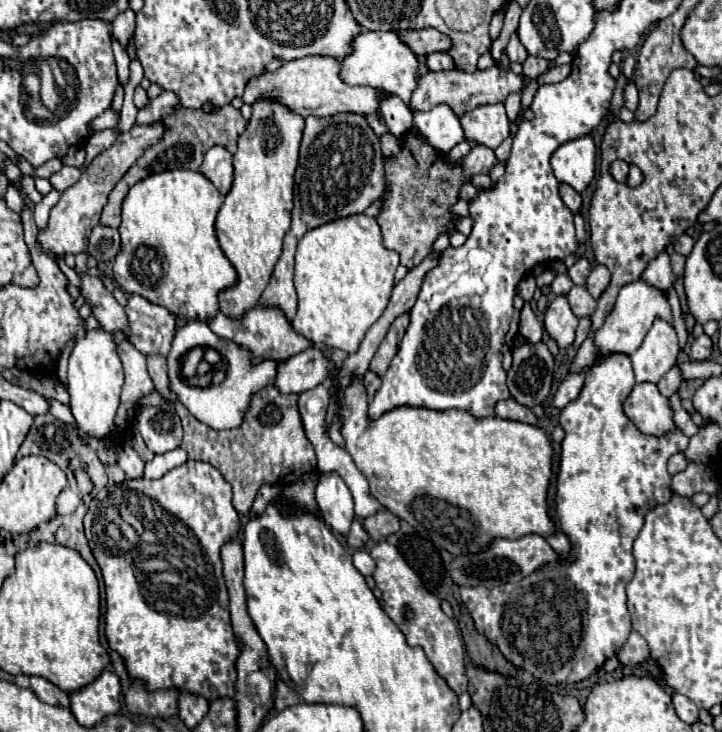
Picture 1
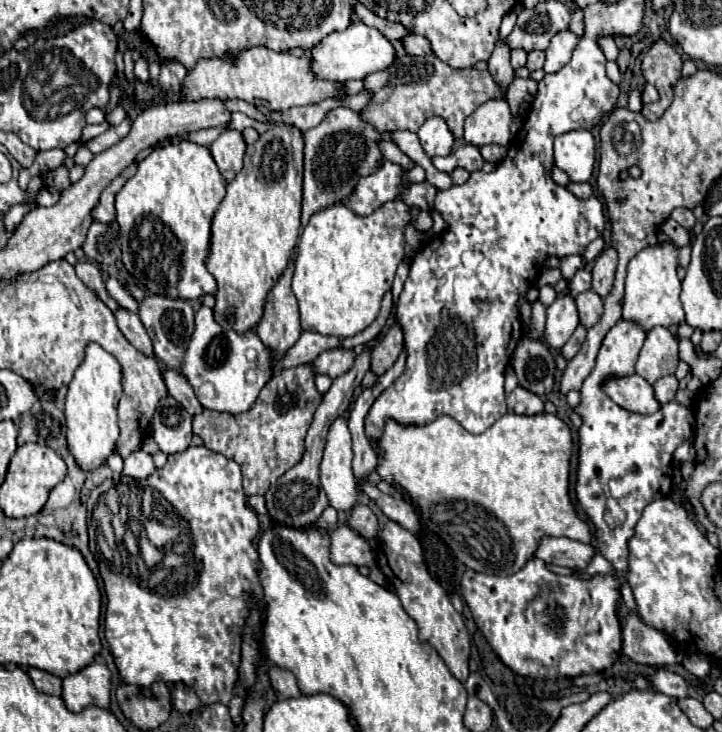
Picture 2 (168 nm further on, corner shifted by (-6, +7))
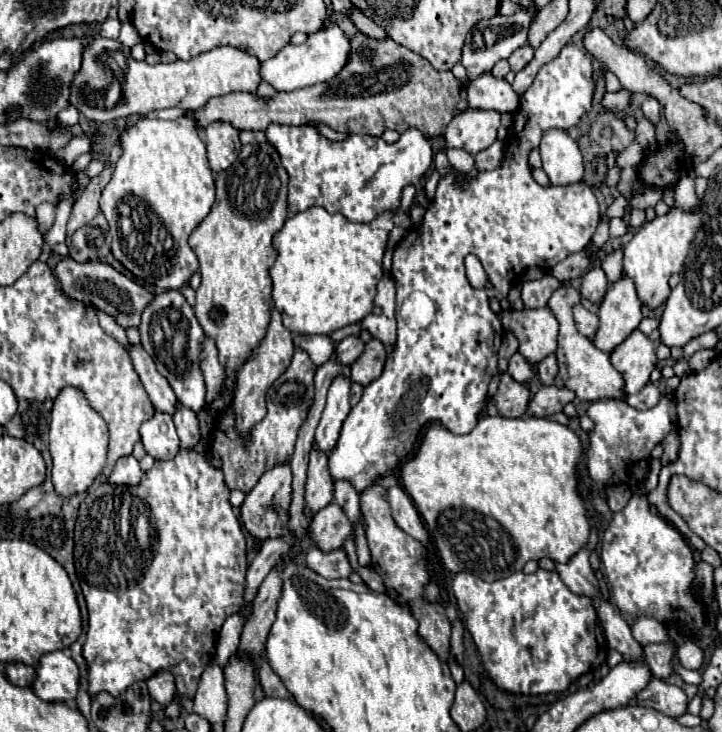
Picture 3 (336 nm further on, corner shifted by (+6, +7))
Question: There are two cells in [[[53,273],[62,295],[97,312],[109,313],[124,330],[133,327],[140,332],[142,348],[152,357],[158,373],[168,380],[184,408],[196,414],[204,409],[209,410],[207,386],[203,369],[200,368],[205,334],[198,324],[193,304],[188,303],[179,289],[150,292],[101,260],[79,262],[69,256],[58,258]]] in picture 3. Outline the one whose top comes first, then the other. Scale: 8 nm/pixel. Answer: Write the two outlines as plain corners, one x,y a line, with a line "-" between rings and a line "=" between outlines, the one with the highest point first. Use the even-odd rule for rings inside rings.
69,256
58,258
53,273
62,295
70,300
79,301
80,304
97,312
109,313
109,316
114,317
116,324
124,330
130,327
139,328
141,315
156,294
101,260
79,262
=
179,289
156,293
154,300
144,309
137,330
142,339
142,348
154,360
158,373
168,380
179,403
196,414
204,409
209,410
207,386
203,369
200,368
205,334
198,324
193,304
188,303

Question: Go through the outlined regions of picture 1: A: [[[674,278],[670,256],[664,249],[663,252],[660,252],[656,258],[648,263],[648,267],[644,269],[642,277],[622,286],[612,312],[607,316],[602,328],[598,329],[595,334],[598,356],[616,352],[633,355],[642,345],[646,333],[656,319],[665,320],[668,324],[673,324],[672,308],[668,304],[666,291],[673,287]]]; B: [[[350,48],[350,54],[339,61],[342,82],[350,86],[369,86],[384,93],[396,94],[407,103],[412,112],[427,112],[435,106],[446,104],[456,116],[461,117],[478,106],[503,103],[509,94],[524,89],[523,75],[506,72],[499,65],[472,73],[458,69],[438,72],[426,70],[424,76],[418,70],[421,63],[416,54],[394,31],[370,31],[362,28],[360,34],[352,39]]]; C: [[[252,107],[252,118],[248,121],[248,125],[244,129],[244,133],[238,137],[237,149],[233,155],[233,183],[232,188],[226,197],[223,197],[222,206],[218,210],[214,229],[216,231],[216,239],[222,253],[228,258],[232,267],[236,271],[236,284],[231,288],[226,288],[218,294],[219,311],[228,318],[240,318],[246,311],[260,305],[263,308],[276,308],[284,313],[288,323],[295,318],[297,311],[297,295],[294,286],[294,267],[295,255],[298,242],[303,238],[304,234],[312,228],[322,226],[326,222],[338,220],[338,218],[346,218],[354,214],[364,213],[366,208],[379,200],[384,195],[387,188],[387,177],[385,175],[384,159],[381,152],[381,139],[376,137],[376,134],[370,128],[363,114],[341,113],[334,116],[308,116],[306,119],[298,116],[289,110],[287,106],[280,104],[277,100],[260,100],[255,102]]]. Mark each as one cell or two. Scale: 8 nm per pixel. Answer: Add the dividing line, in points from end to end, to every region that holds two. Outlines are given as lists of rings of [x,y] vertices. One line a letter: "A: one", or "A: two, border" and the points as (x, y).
A: two, border (640, 277), (653, 285), (665, 293)
B: two, border (420, 72), (416, 76), (416, 86), (412, 90), (408, 103)
C: two, border (305, 119), (293, 176), (290, 224), (282, 238), (279, 258), (259, 296), (259, 304)

